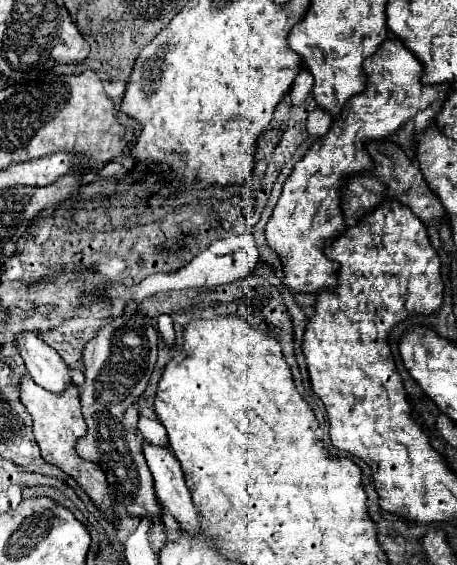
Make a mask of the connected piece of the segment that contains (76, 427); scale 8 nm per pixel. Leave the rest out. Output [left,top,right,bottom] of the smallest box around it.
[21,376,117,522]

